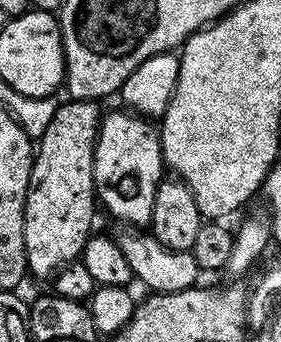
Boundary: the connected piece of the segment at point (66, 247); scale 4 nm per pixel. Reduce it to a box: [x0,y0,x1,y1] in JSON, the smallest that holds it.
[24,100,103,281]

